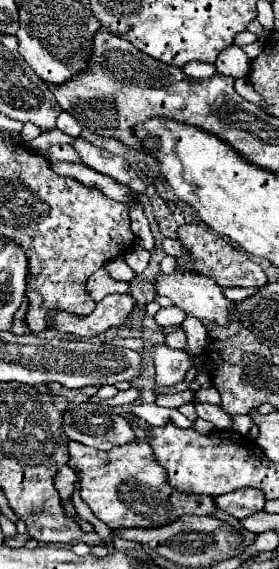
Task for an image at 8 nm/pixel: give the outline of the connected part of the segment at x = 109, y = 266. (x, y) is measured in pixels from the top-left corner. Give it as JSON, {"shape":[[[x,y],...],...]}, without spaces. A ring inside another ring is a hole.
{"shape":[[[121,255],[121,257],[117,257],[117,259],[113,259],[113,261],[109,261],[109,263],[105,263],[103,265],[107,271],[109,271],[109,275],[113,277],[113,279],[117,279],[117,281],[131,281],[133,279],[133,273],[131,273],[131,269],[125,265],[125,257]]]}

